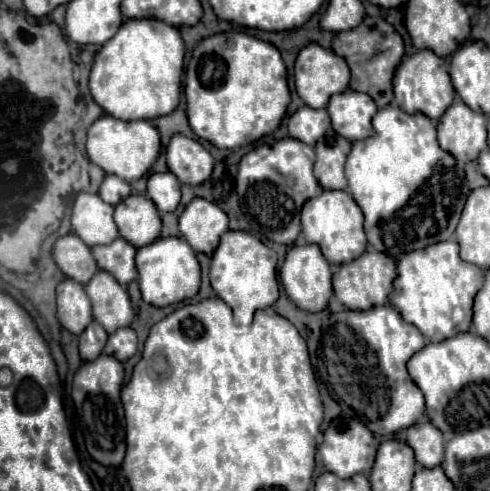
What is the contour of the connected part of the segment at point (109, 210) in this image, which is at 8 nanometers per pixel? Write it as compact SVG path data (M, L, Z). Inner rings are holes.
M78 193L72 205L72 231L86 241L86 245L106 245L118 237L116 223L112 219L114 207L102 201L94 193Z

